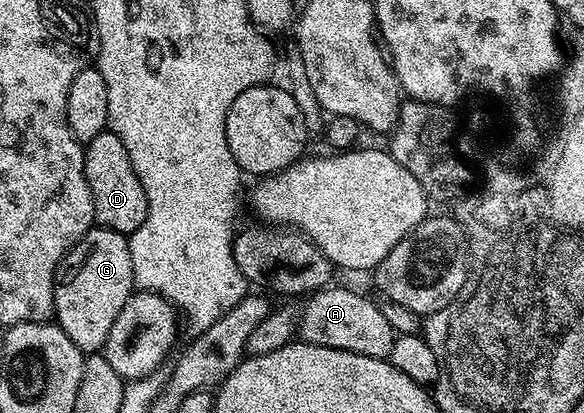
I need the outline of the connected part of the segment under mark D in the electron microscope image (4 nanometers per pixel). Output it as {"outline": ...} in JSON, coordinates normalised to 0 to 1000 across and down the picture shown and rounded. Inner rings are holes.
{"outline":[[[188,315],[168,324],[144,358],[144,419],[154,450],[154,470],[161,479],[161,518],[164,542],[197,562],[224,567],[250,538],[253,492],[243,460],[243,441],[223,392],[223,373],[216,373],[216,354],[209,354],[209,334]]]}

